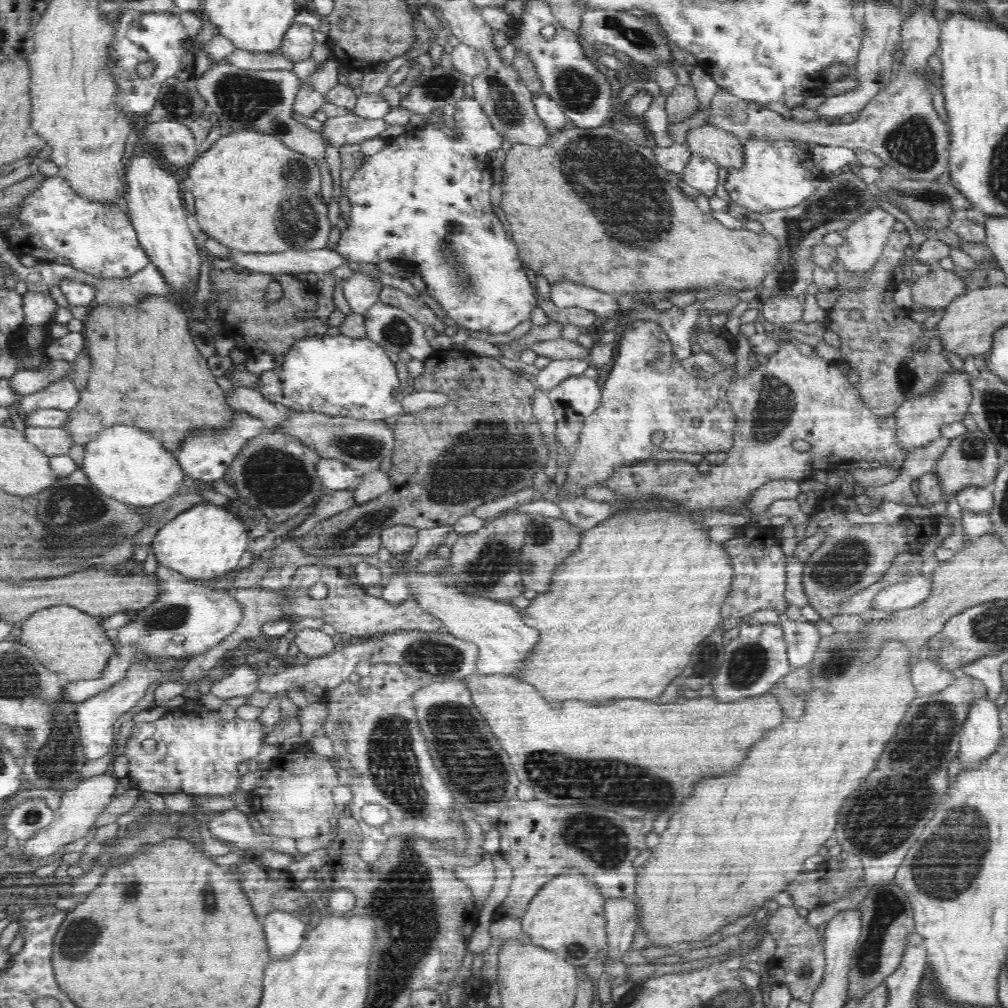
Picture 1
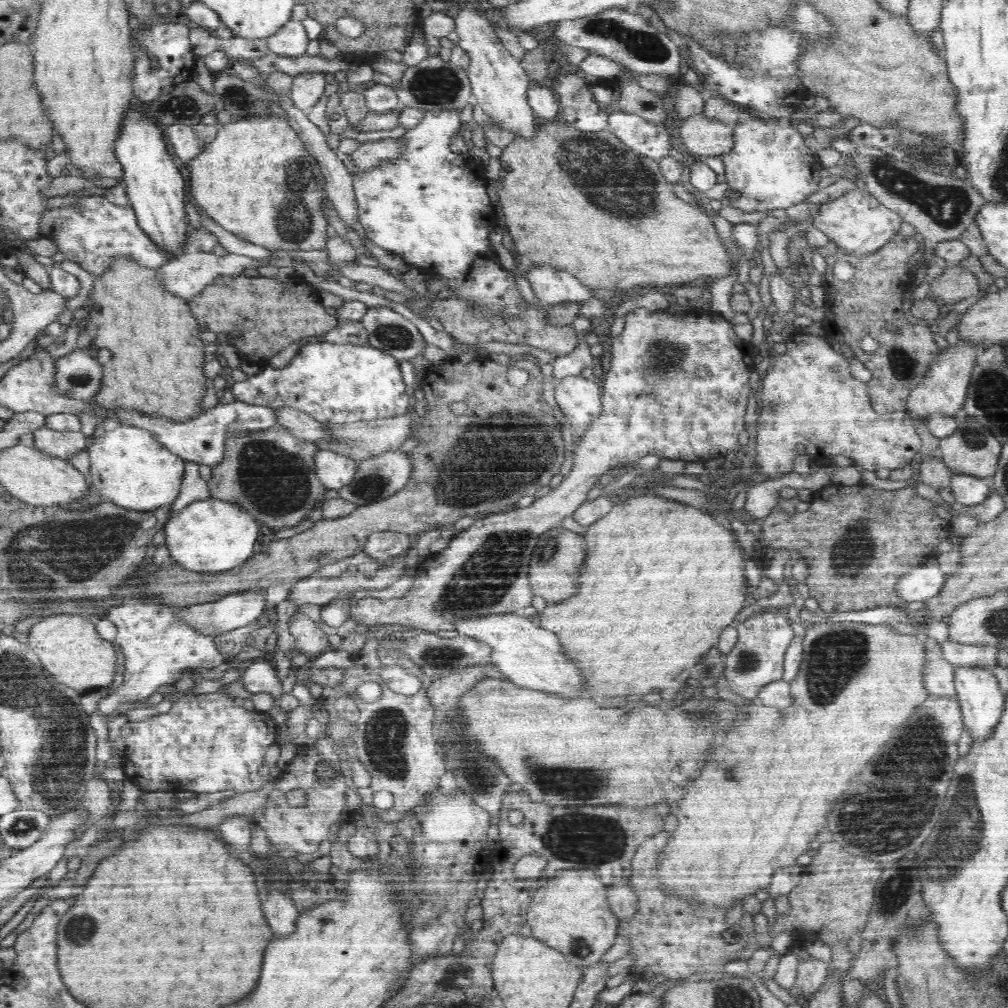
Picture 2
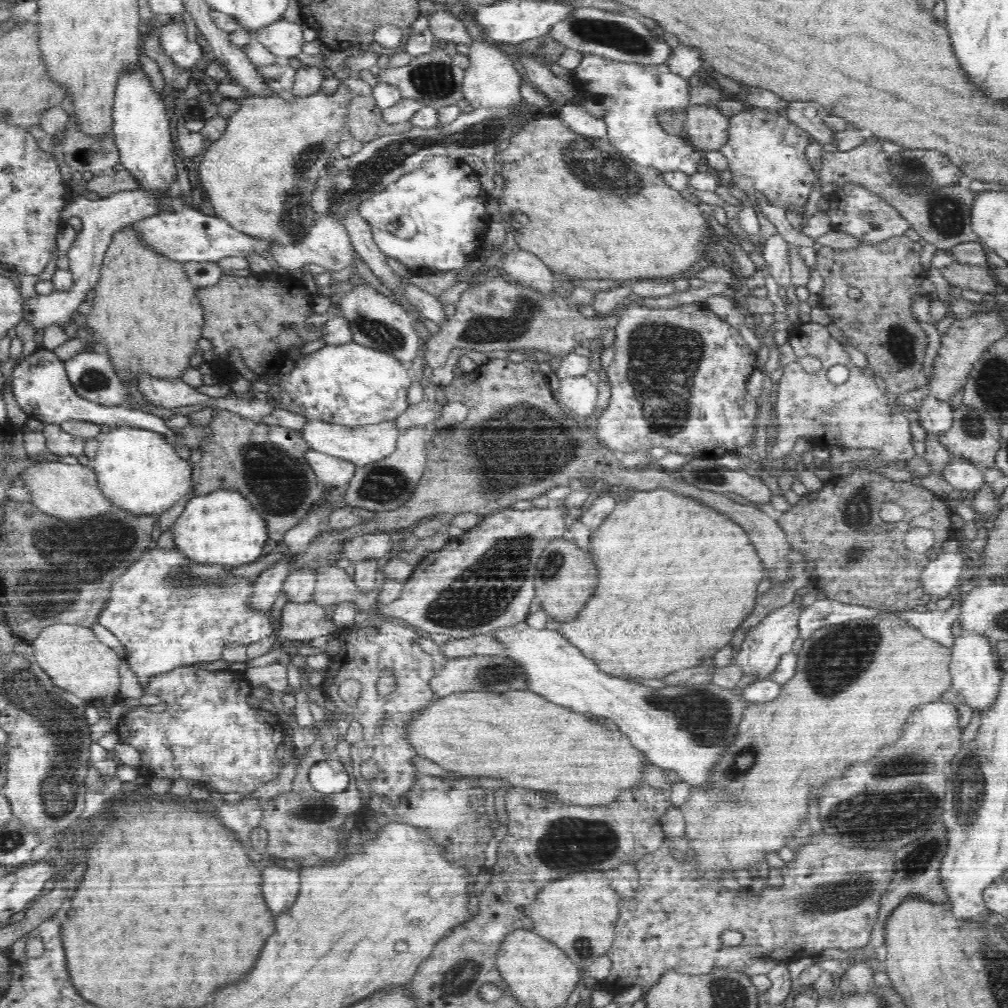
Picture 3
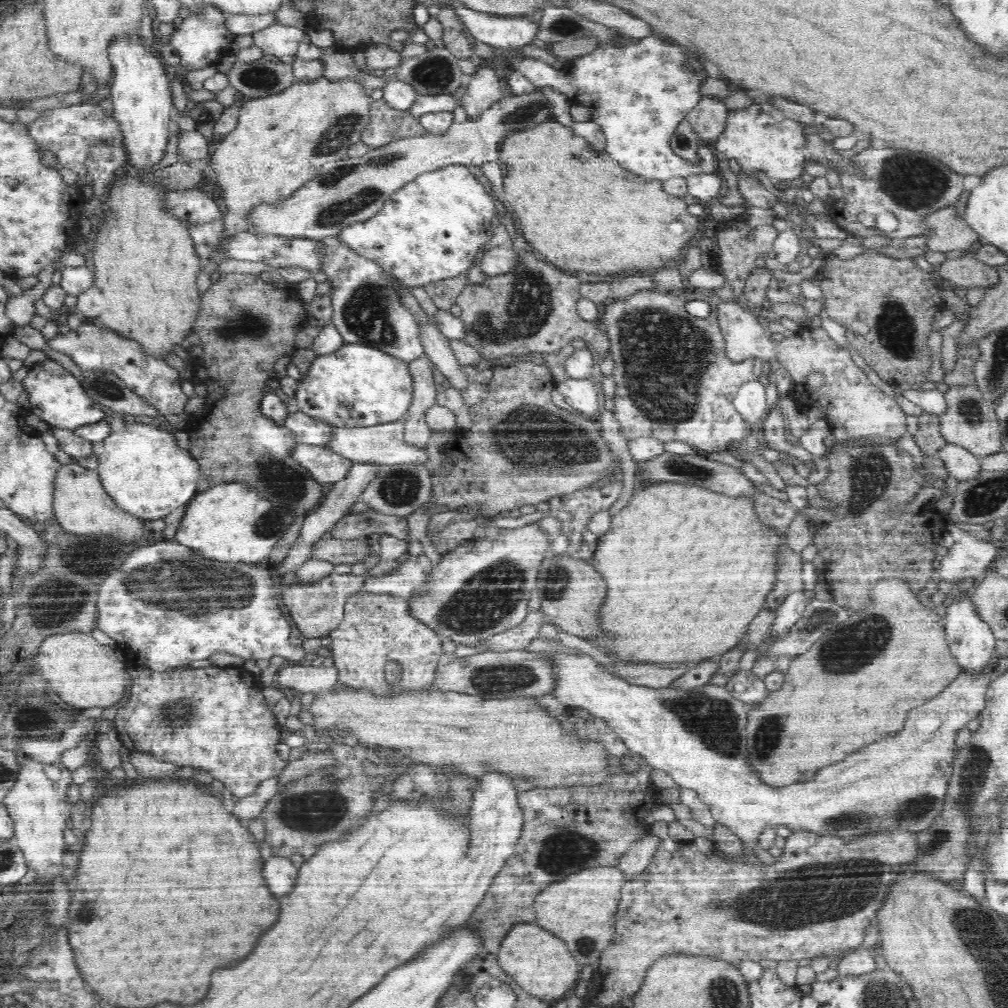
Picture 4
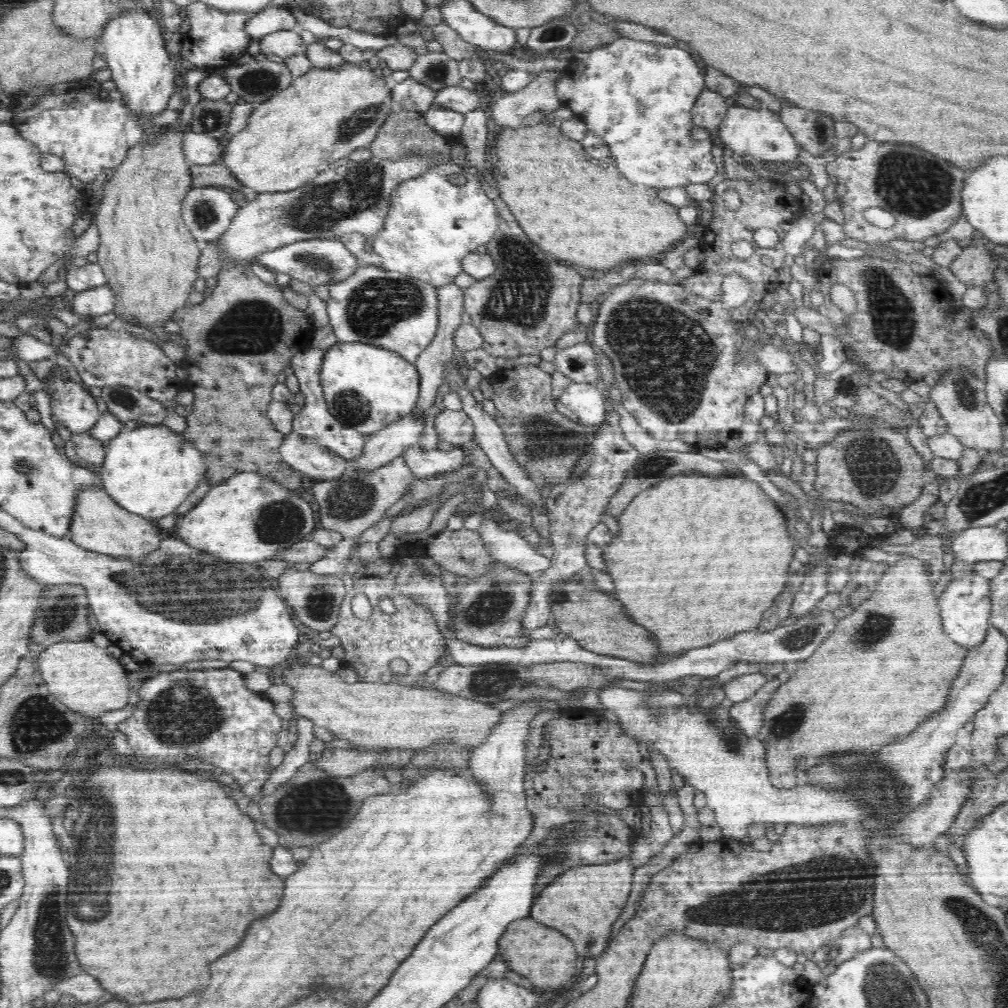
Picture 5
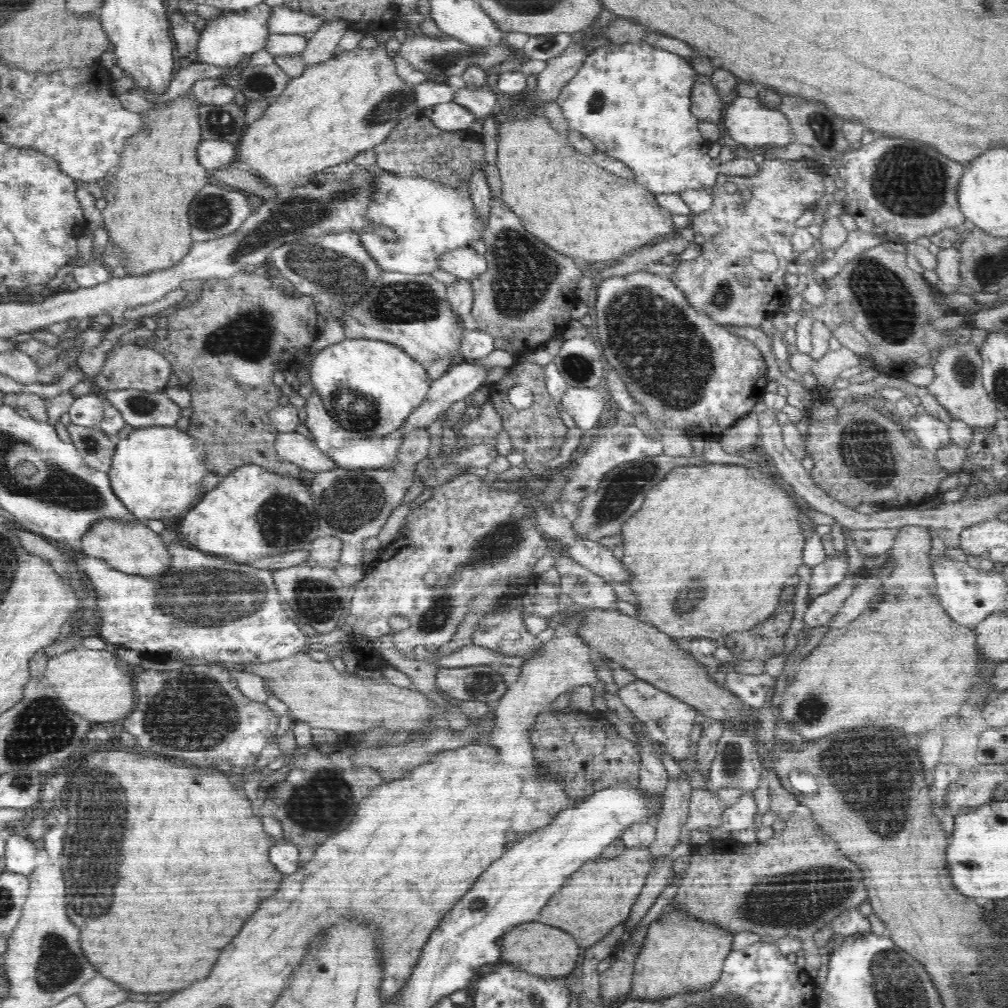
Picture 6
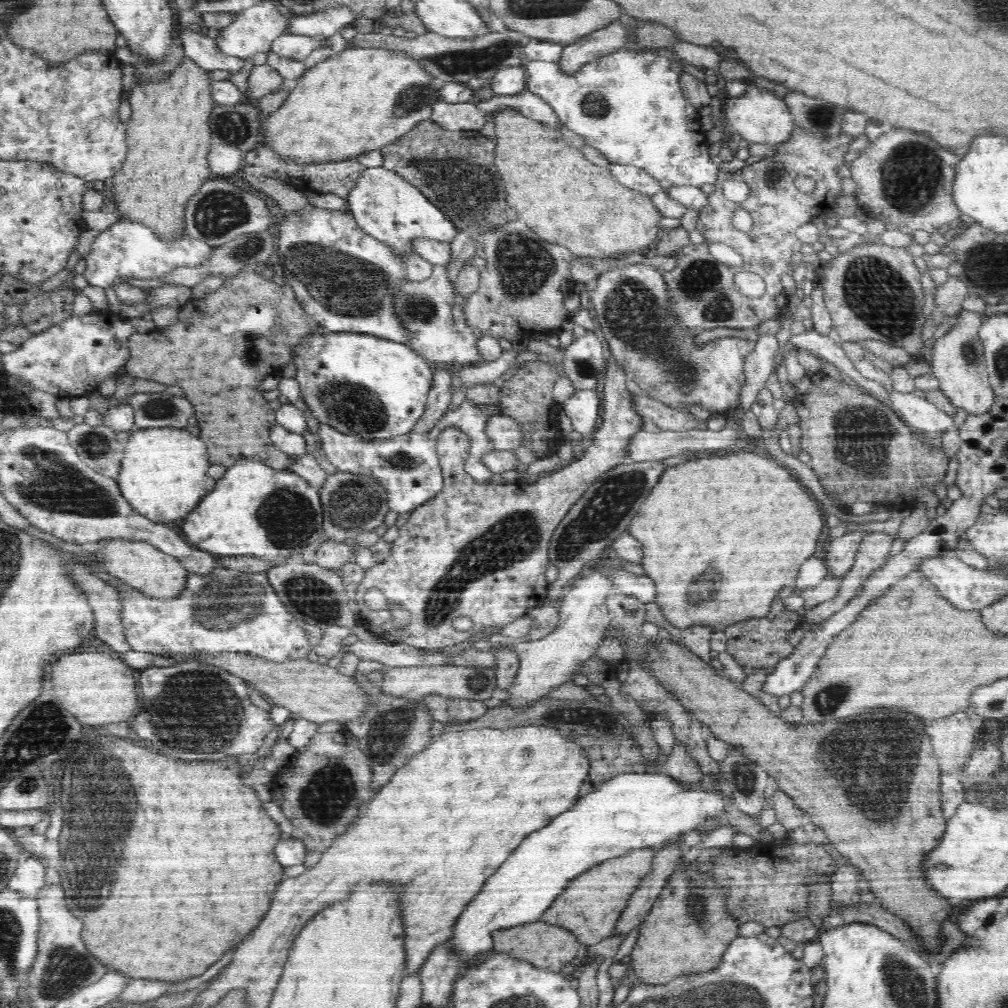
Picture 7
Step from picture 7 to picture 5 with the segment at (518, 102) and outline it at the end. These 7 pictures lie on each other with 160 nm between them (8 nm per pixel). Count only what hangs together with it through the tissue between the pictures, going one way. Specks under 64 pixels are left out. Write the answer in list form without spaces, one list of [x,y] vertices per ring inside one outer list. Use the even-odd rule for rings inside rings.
[[[458,84],[436,91],[432,107],[444,107],[464,115],[483,105],[483,99],[484,96],[479,89],[469,90]]]

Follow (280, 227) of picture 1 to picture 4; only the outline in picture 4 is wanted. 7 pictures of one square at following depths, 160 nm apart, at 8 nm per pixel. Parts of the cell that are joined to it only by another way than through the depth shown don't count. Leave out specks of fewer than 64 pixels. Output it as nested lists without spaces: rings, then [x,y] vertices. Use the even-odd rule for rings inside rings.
[[[322,75],[315,81],[296,81],[282,92],[244,103],[236,128],[214,142],[210,155],[210,167],[217,175],[217,186],[222,189],[226,203],[224,237],[236,237],[238,233],[246,232],[248,213],[258,204],[288,200],[296,190],[319,176],[324,164],[348,156],[348,148],[362,140],[362,132],[370,124],[373,101],[362,84],[350,79],[332,81]]]

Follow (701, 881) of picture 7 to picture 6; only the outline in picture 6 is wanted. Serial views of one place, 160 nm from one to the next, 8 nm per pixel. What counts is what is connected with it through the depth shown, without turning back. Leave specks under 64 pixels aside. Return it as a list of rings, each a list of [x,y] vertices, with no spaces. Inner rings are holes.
[[[665,910],[664,914],[647,928],[638,956],[635,958],[633,969],[632,995],[640,1000],[663,999],[666,996],[682,994],[686,991],[697,991],[704,986],[714,984],[720,978],[722,964],[733,949],[734,934],[722,930],[714,924],[705,924],[694,916],[683,914],[678,910]]]

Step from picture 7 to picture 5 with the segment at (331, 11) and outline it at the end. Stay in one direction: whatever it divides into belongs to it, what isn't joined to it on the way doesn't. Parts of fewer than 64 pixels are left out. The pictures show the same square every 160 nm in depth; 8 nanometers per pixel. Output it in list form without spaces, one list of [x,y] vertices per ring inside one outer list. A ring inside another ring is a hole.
[[[273,4],[254,13],[244,26],[244,31],[258,40],[262,36],[280,30],[299,30],[298,19],[294,17],[294,13],[288,8],[278,7]]]

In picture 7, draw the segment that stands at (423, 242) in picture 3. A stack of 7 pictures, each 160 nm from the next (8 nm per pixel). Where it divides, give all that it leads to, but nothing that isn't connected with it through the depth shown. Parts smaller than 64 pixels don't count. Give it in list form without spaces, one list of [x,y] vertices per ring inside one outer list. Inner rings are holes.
[[[382,167],[367,168],[352,188],[347,201],[360,229],[366,232],[366,235],[392,247],[392,251],[400,255],[402,261],[404,254],[416,253],[413,252],[412,245],[414,238],[452,242],[458,234],[456,225],[448,221],[446,214],[443,214],[436,205],[432,205],[418,188],[398,174]]]

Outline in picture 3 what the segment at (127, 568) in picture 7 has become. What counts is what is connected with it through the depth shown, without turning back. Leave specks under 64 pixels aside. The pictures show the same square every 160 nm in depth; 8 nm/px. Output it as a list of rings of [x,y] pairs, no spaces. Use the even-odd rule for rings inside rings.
[[[39,461],[25,469],[18,477],[26,483],[26,487],[32,495],[32,504],[42,512],[60,518],[60,520],[94,518],[100,514],[108,514],[113,506],[98,487],[96,473],[90,465]]]

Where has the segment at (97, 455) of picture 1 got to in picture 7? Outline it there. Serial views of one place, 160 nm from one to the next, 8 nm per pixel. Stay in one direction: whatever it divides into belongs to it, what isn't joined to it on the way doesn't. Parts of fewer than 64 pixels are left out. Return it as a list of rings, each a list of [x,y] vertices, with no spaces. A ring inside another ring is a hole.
[[[186,428],[133,429],[124,445],[124,458],[116,478],[120,492],[138,514],[156,524],[184,518],[217,482],[208,476],[211,464],[207,446]]]

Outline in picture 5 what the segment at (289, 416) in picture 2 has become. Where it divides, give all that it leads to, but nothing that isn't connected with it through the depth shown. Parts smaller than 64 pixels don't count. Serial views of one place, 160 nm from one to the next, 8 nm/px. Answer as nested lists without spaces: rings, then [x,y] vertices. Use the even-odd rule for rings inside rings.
[[[418,444],[408,447],[402,457],[417,479],[456,471],[465,458],[460,446],[442,452],[439,449],[423,450]]]

